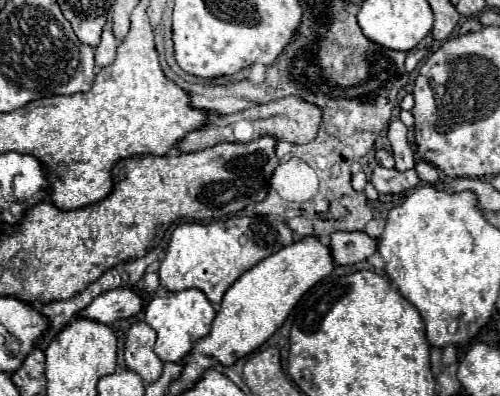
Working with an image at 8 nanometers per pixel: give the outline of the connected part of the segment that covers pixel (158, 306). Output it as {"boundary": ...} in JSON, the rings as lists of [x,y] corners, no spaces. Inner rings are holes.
{"boundary":[[[196,288],[154,296],[146,306],[146,324],[156,330],[158,340],[154,352],[164,362],[180,362],[192,348],[192,344],[210,332],[216,312],[210,300]]]}

